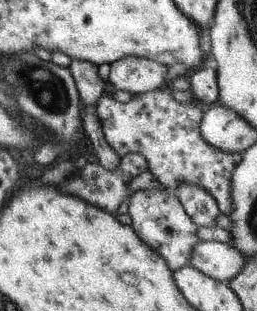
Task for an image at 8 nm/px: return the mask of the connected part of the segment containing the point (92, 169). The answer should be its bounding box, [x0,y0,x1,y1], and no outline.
[63,153,147,212]

